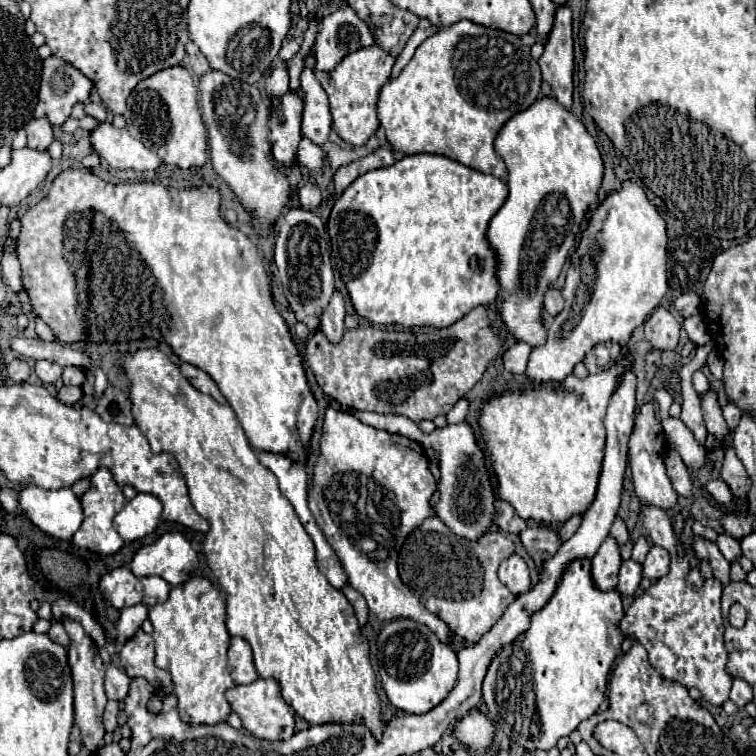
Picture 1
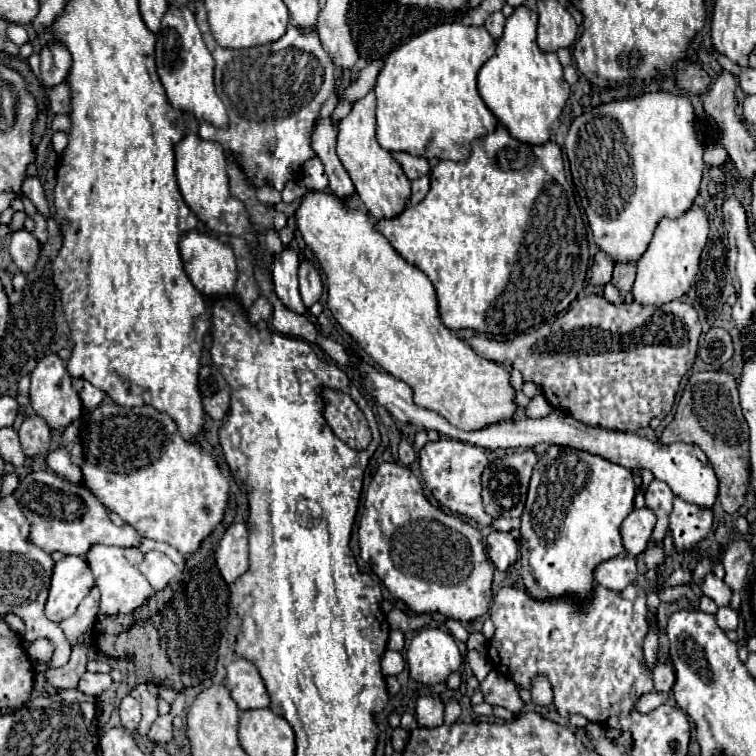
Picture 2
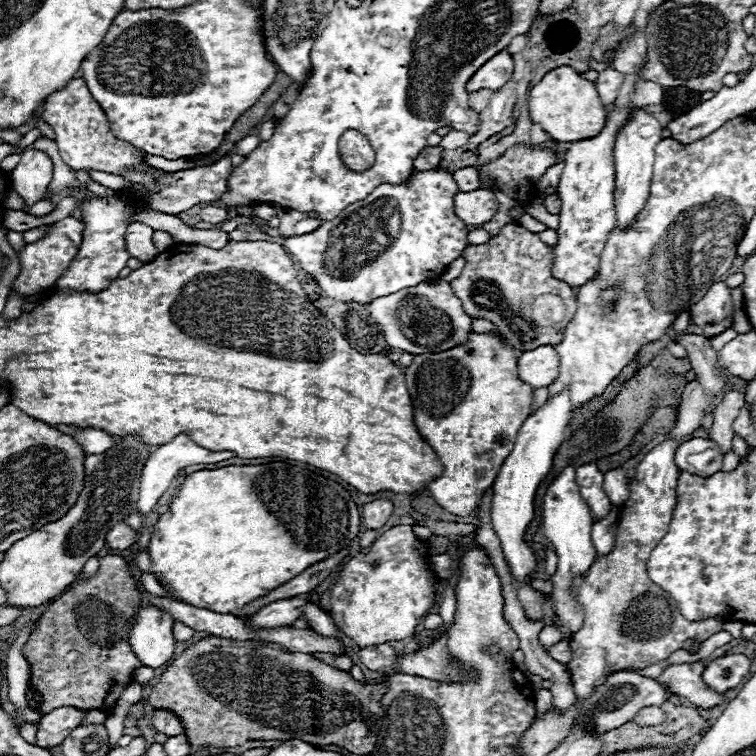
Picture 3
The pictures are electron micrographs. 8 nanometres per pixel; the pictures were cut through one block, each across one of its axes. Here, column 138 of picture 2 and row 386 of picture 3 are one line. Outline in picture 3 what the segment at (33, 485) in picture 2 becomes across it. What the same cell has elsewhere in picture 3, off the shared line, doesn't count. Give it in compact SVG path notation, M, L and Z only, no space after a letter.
M538 346L534 350L522 352L518 358L520 378L532 388L548 386L560 374L560 358L554 346Z

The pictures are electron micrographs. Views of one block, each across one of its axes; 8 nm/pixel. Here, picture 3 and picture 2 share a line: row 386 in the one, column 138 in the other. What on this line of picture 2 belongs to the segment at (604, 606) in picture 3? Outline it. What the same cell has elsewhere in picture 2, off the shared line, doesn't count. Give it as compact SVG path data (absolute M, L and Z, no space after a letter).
M138 684L130 690L130 696L134 696L140 706L142 706L142 720L138 724L138 734L146 736L148 730L150 730L150 724L158 718L158 702L156 702L156 696L152 696L148 690L146 690L146 684Z

